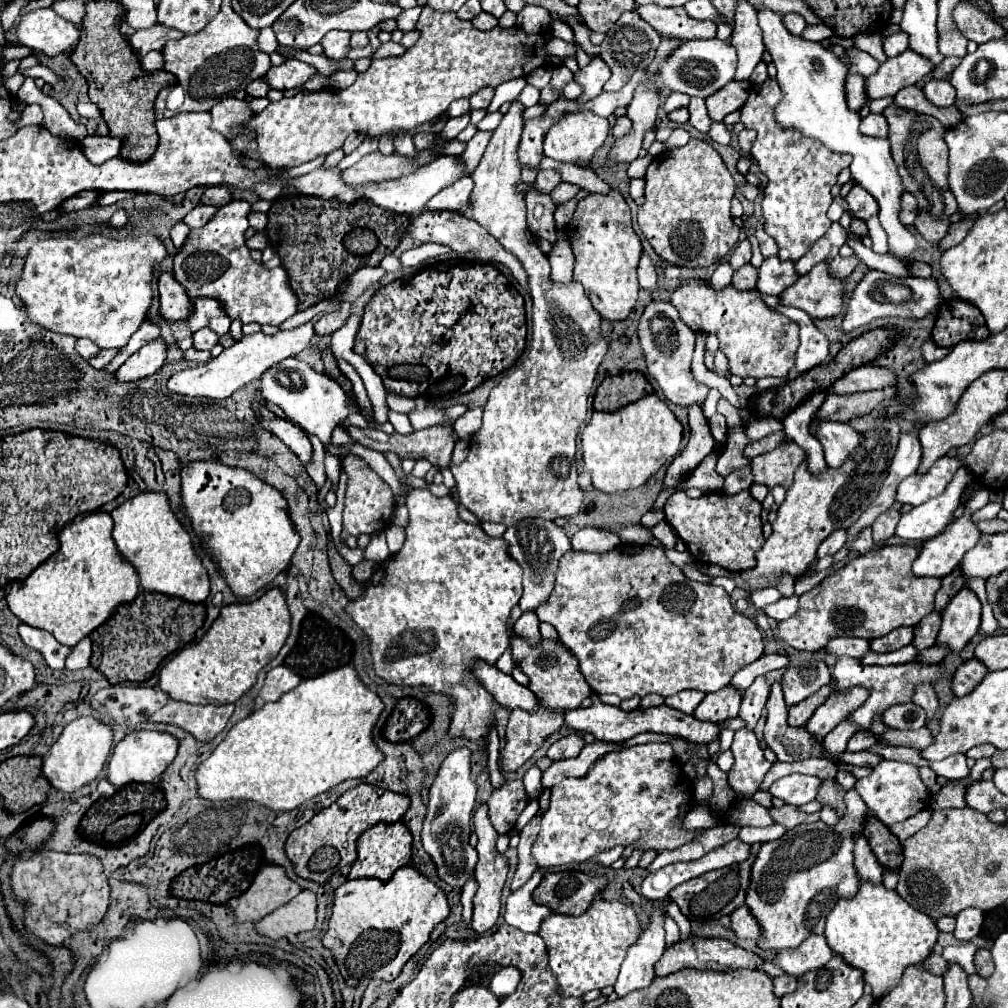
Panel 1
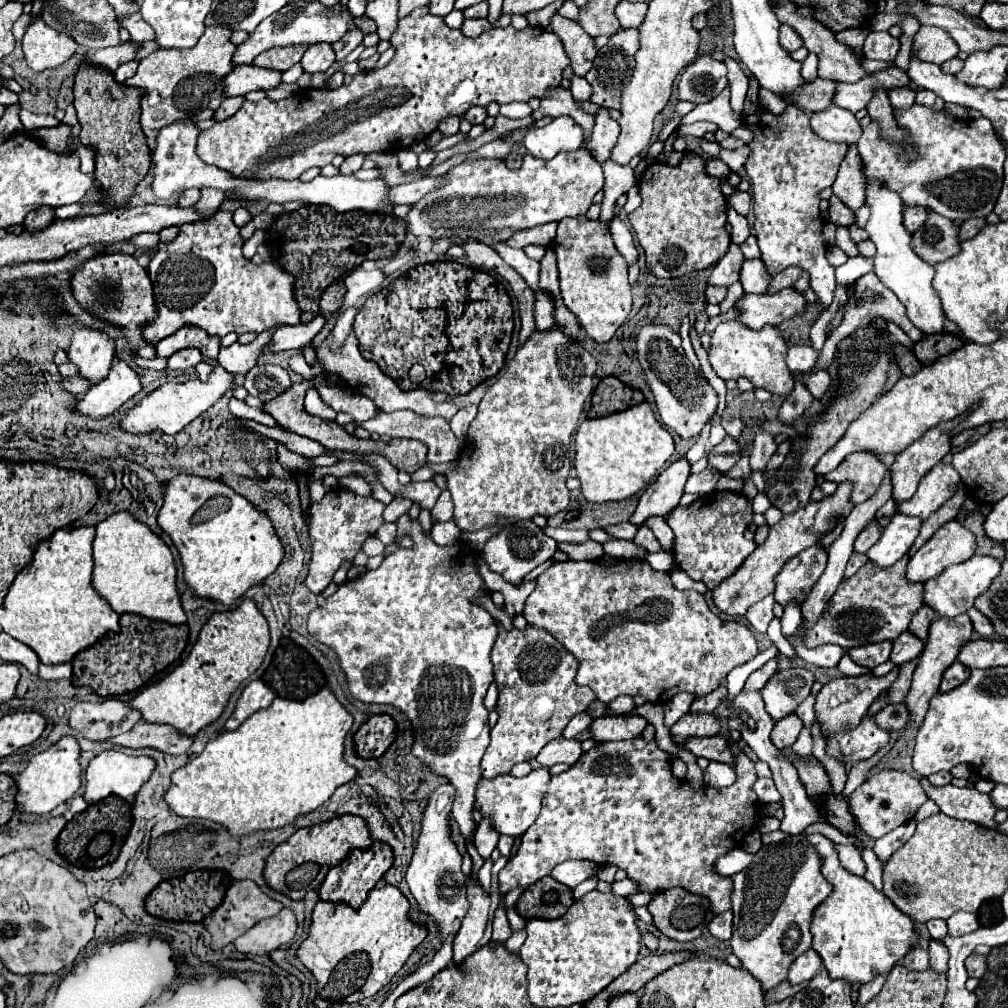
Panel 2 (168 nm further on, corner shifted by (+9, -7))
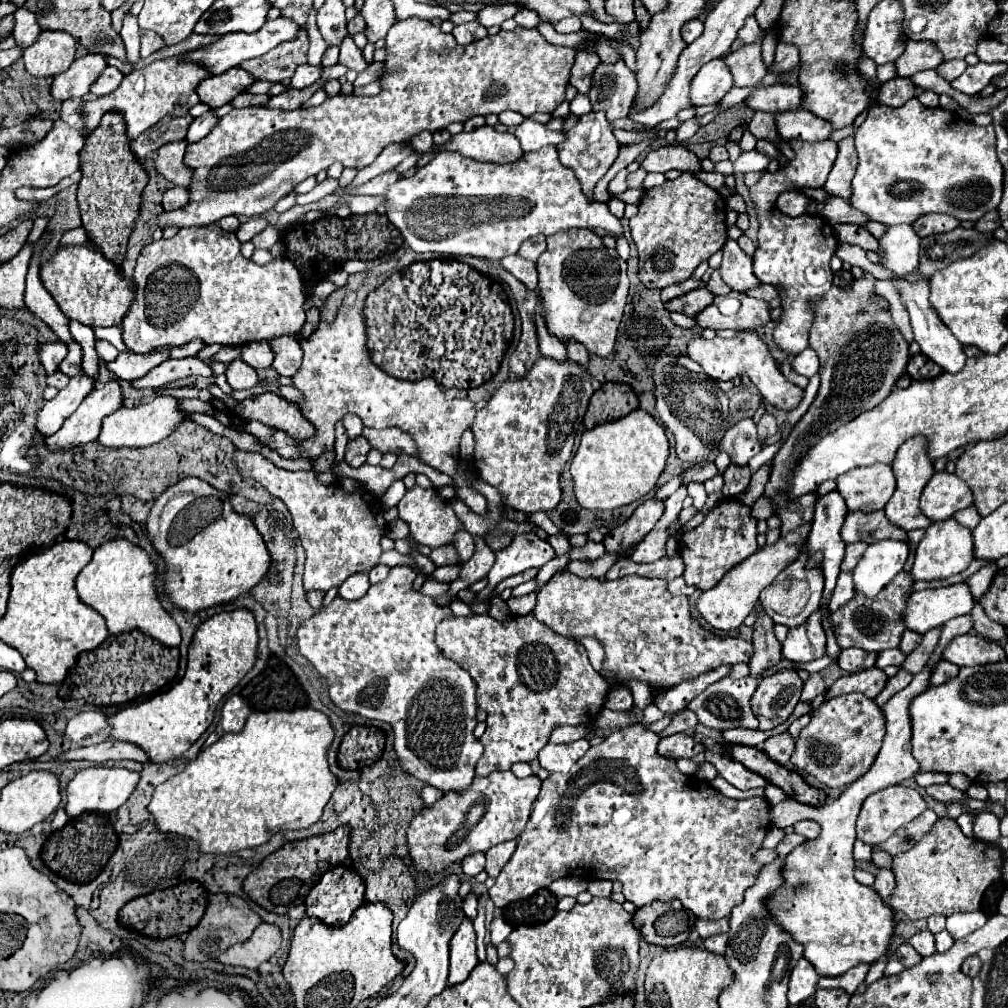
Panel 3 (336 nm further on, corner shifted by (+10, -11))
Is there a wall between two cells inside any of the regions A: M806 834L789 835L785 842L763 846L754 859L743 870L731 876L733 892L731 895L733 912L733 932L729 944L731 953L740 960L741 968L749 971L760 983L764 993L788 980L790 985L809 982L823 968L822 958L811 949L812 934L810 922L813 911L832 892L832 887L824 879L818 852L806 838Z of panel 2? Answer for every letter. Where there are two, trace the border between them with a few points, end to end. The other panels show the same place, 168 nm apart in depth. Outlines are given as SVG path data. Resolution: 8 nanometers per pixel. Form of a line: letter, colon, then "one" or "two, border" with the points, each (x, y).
A: two, border (810, 948), (791, 964), (787, 973), (787, 979)

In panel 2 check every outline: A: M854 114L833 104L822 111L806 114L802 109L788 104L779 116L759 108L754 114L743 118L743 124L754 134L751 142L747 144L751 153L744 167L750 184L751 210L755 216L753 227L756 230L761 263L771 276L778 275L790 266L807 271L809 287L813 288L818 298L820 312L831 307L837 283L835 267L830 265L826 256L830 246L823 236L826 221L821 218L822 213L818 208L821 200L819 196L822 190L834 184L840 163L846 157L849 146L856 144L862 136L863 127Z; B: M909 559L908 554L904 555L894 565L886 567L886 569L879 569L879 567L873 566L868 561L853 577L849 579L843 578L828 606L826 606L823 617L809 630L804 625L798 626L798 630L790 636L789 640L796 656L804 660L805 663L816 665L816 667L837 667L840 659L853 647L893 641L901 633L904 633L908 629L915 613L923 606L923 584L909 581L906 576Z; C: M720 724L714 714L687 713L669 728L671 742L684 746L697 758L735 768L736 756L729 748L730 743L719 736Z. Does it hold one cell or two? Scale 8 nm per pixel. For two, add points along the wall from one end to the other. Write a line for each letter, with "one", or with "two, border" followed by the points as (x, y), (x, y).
A: two, border (809, 114), (809, 128), (819, 138), (845, 142), (849, 145)
B: two, border (791, 642), (799, 636), (809, 647), (824, 643), (835, 643), (845, 652)
C: two, border (718, 735), (691, 737), (681, 744)

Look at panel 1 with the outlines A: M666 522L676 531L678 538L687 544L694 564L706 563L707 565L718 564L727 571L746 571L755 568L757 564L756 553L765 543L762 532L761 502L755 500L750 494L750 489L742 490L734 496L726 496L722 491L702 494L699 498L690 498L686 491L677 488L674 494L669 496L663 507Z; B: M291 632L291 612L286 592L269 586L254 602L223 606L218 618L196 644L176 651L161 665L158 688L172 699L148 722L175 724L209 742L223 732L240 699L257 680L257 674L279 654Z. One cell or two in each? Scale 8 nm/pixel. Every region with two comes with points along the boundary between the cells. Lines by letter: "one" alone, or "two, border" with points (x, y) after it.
A: one
B: two, border (171, 699), (188, 701), (190, 703), (221, 704), (235, 702), (237, 704)

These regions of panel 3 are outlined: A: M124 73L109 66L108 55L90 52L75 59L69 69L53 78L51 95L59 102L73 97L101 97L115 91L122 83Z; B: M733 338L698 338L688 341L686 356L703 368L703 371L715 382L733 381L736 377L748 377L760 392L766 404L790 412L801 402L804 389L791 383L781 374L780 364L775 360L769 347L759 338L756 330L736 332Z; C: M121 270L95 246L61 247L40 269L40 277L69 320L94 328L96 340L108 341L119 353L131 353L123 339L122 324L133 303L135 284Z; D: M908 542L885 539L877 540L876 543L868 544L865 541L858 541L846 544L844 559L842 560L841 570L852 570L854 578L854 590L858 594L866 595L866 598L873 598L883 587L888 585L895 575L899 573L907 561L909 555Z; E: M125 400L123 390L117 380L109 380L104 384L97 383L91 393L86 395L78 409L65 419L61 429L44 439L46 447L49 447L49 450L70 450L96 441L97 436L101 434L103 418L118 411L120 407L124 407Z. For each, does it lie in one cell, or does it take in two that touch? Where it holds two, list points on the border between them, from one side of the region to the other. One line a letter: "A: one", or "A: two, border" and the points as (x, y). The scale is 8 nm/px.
A: two, border (109, 66), (100, 73), (89, 87), (90, 94)
B: one
C: two, border (121, 326), (115, 324), (110, 327), (93, 327)
D: two, border (868, 544), (860, 557), (852, 569)
E: one

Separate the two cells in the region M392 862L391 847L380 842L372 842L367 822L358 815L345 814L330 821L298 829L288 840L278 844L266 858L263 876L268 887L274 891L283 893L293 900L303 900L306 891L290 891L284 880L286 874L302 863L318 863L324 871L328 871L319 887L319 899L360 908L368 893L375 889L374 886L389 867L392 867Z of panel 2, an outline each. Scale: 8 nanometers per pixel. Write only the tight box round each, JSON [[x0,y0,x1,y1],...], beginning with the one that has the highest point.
[[263,814,372,900],[318,842,392,908]]

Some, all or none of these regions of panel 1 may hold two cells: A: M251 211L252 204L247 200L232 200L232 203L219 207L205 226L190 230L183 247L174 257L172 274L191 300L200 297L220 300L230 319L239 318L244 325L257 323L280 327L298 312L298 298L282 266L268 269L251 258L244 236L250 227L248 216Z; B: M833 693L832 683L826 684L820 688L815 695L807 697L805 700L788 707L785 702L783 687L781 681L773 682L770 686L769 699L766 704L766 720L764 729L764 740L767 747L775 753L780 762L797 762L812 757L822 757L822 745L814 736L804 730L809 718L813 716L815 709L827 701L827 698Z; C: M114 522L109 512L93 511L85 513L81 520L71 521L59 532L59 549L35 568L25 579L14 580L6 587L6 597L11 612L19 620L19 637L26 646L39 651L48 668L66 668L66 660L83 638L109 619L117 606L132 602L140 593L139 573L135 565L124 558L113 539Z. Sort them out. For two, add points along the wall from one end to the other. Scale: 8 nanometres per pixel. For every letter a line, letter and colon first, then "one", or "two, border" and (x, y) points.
A: one
B: two, border (789, 707), (787, 710), (787, 722), (790, 725), (803, 727)
C: two, border (21, 623), (41, 627), (61, 643), (72, 647)

